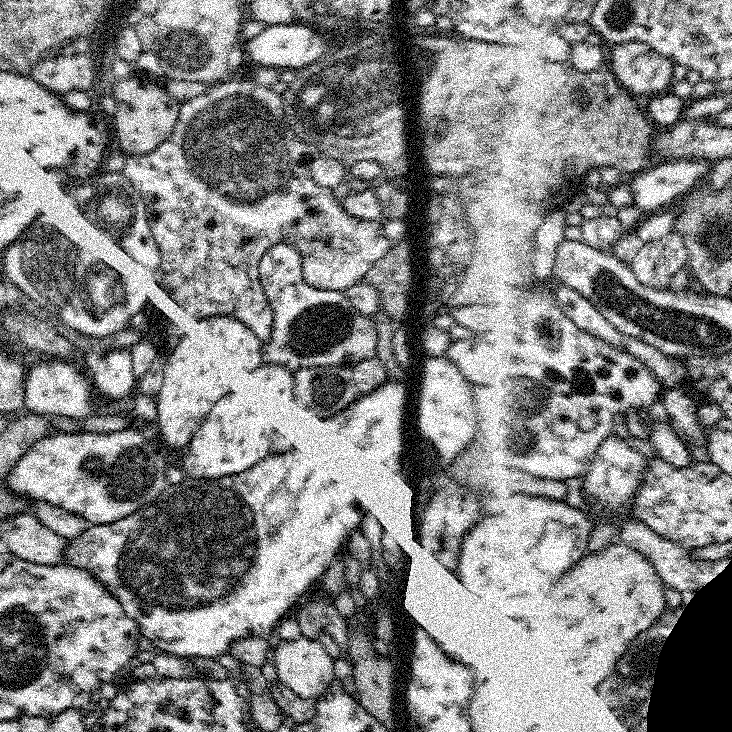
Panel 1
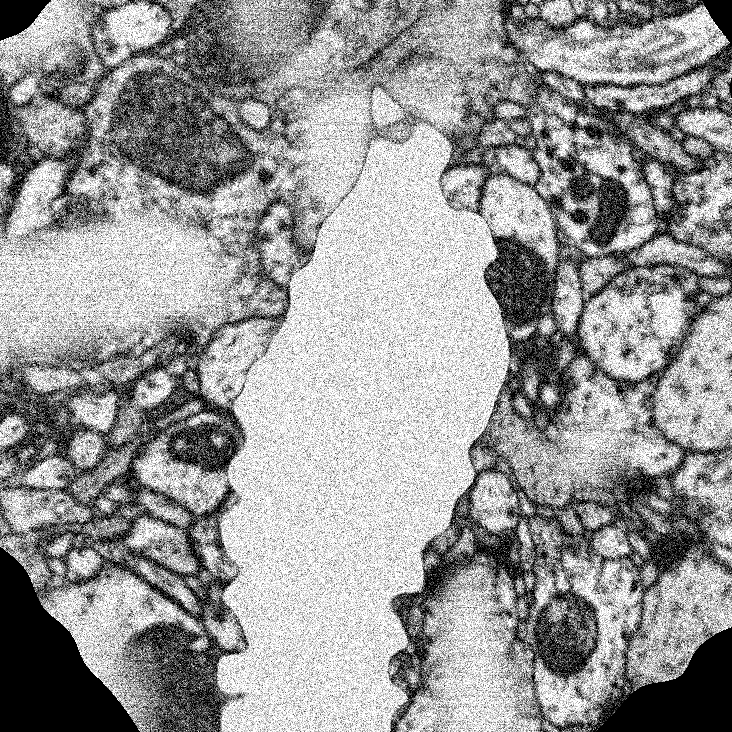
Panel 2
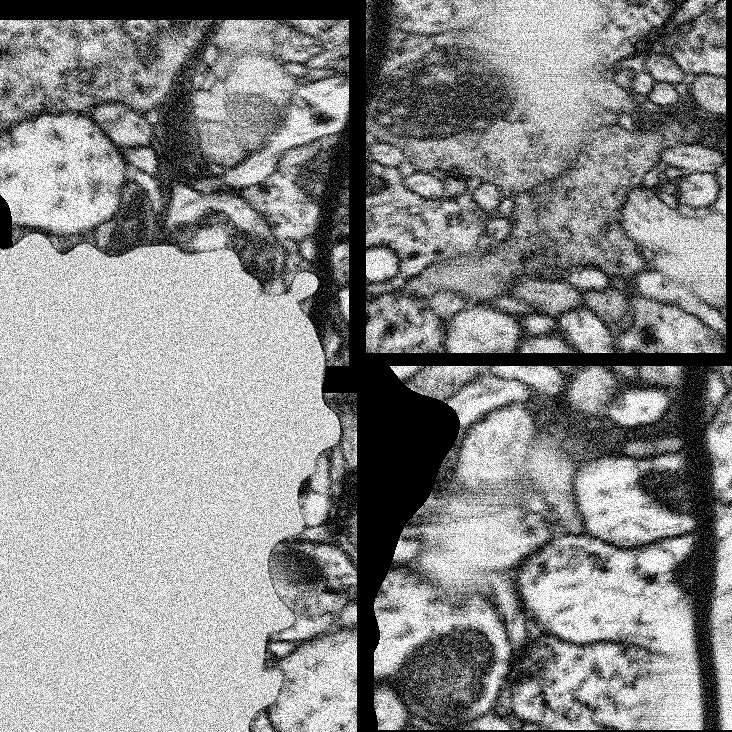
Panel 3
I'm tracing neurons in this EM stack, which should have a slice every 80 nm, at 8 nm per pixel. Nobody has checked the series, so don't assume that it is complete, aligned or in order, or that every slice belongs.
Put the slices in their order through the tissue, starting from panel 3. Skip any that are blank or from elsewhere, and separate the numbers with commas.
3, 2, 1

